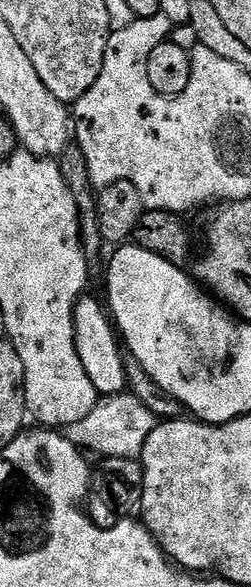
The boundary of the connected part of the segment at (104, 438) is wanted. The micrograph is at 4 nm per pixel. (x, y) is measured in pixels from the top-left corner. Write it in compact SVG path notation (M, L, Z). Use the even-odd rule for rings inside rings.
M131 392L108 394L99 397L98 403L79 423L68 428L68 437L73 446L91 455L99 454L106 460L116 458L141 459L142 449L148 436L154 431L156 419L144 404Z

